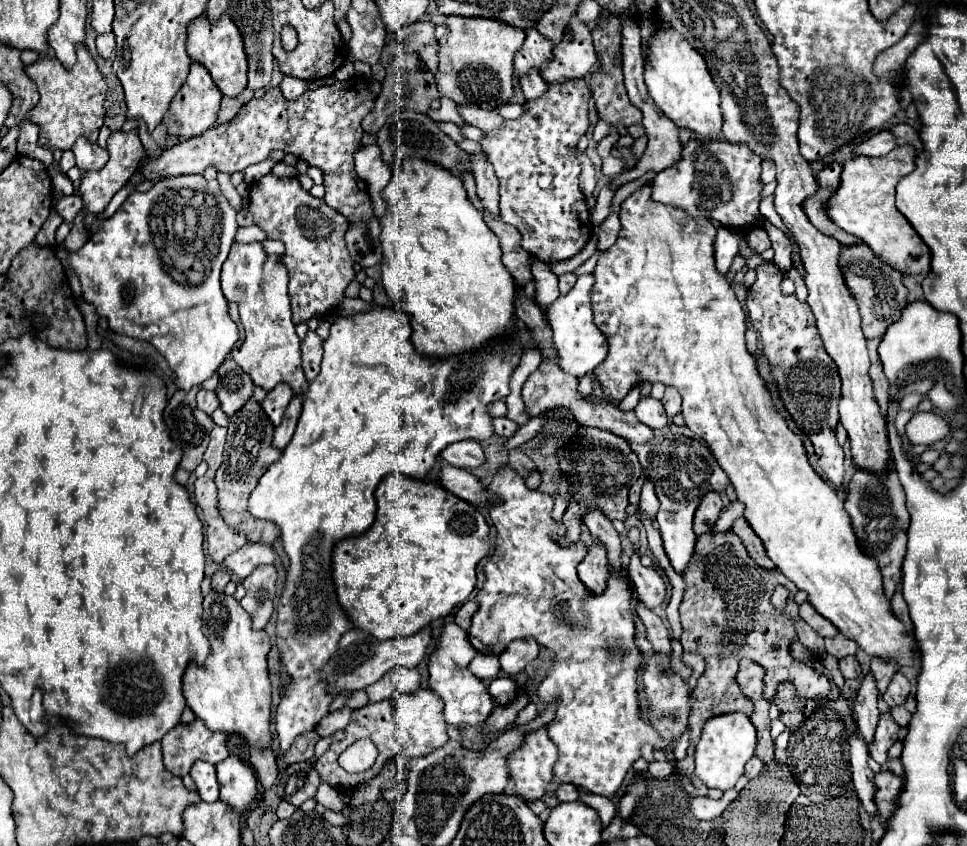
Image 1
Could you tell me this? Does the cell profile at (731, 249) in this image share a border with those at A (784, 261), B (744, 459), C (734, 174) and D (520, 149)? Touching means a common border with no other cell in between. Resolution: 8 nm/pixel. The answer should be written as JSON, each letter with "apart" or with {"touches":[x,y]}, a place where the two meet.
{"A":"apart","B":{"touches":[714,252]},"C":{"touches":[730,228]},"D":"apart"}

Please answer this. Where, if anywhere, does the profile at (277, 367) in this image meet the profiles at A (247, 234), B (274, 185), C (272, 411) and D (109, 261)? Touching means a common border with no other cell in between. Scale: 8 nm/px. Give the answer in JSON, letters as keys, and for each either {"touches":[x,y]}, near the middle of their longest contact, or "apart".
{"A":{"touches":[248,242]},"B":{"touches":[287,290]},"C":{"touches":[283,382]},"D":{"touches":[220,273]}}

